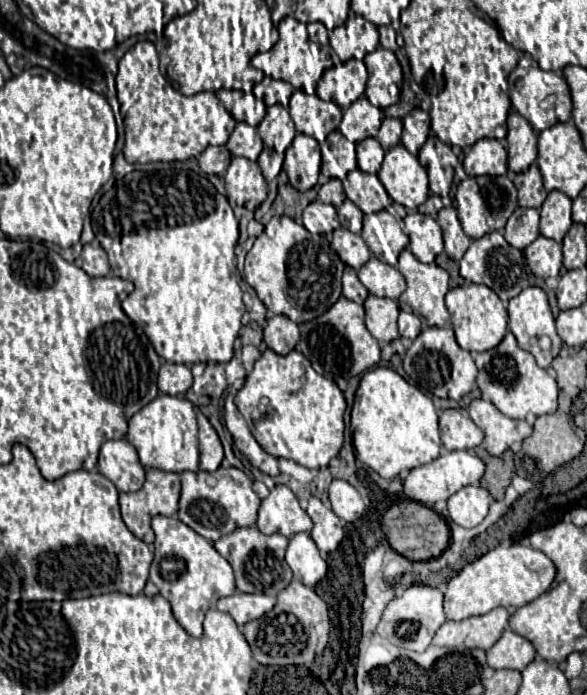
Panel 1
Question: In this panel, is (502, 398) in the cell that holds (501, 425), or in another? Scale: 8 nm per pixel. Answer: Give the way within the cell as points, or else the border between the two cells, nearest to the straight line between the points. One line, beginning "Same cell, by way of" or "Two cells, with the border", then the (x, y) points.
Two cells, with the border (482, 398), (489, 399), (499, 412), (513, 420), (525, 420), (525, 416), (529, 412), (539, 416)

